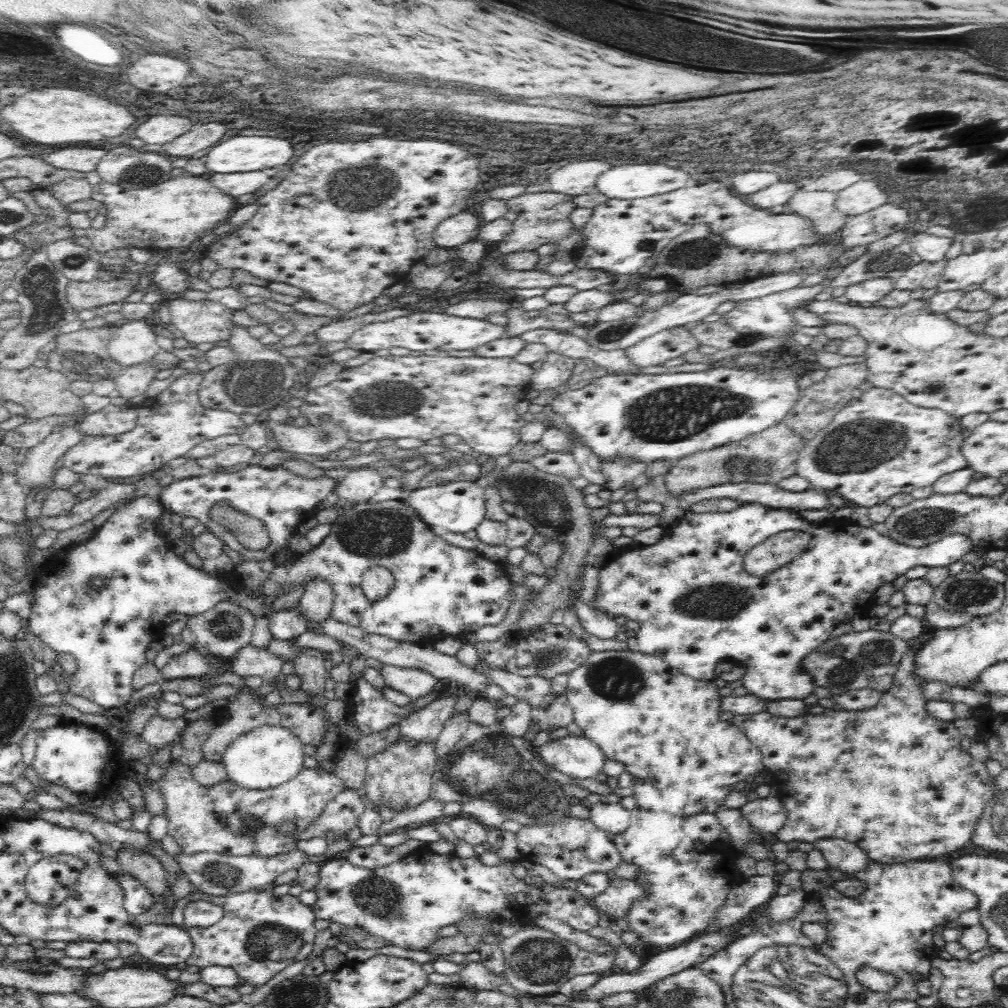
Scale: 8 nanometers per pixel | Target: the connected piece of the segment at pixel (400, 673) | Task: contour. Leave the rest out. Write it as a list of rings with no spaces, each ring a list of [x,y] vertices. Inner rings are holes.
[[[387,664],[380,669],[380,672],[386,687],[402,692],[411,700],[422,698],[422,696],[430,694],[433,690],[447,688],[439,678],[424,671],[424,669],[402,668],[397,665]]]

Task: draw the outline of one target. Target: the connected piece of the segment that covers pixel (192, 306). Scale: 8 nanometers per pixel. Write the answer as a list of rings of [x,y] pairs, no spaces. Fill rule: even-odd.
[[[183,298],[171,300],[169,311],[172,326],[180,330],[189,343],[228,340],[232,328],[236,328],[233,322],[235,312],[207,299],[199,302]]]

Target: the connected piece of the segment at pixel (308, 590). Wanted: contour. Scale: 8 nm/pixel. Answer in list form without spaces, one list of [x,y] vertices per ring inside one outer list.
[[[312,579],[307,583],[299,603],[308,628],[321,633],[319,626],[331,616],[333,600],[334,591],[328,579]]]

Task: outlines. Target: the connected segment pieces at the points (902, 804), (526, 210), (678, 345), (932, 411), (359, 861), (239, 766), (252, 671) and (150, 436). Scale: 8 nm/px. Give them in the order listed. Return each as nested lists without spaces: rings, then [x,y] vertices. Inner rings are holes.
[[[908,648],[908,652],[902,656],[900,664],[894,674],[893,685],[881,696],[879,704],[864,711],[846,710],[826,710],[823,714],[806,715],[797,718],[783,718],[773,716],[768,712],[750,714],[744,722],[744,735],[758,748],[762,756],[762,763],[767,772],[772,776],[774,794],[781,800],[787,816],[785,823],[773,837],[777,837],[784,843],[797,841],[798,843],[814,843],[821,839],[842,839],[856,844],[862,851],[868,854],[869,860],[882,864],[898,864],[922,858],[936,858],[942,854],[949,854],[964,848],[970,844],[974,835],[976,822],[984,812],[984,808],[990,799],[994,797],[998,790],[995,778],[989,775],[985,762],[972,759],[969,752],[962,751],[960,742],[962,732],[957,731],[952,721],[945,722],[937,720],[928,715],[926,711],[927,701],[921,693],[924,684],[918,684],[910,674],[913,672],[913,652]]]
[[[554,192],[524,193],[507,200],[507,207],[517,212],[518,217],[512,222],[512,231],[498,244],[498,250],[504,254],[536,251],[544,244],[557,244],[577,228],[570,223],[570,213],[575,209],[571,197]]]
[[[684,327],[669,328],[653,334],[649,340],[636,343],[625,351],[636,366],[664,365],[672,358],[678,358],[701,344]]]
[[[866,386],[860,398],[853,398],[842,408],[842,410],[838,411],[838,414],[836,414],[832,422],[830,422],[826,428],[820,430],[814,438],[806,441],[796,461],[797,475],[805,478],[810,483],[812,489],[835,491],[838,493],[838,496],[850,502],[851,506],[866,506],[866,508],[870,508],[871,506],[885,503],[886,500],[894,496],[894,494],[900,494],[902,492],[904,492],[904,494],[911,494],[914,489],[933,486],[934,482],[941,476],[944,476],[944,474],[950,474],[951,472],[966,467],[966,459],[964,459],[962,451],[964,440],[964,436],[962,435],[963,429],[962,425],[960,425],[960,420],[952,420],[952,416],[938,408],[920,408],[912,406],[906,399],[897,395],[895,392]]]
[[[408,840],[404,844],[400,844],[395,848],[388,848],[382,844],[376,843],[367,848],[353,847],[346,859],[354,866],[374,870],[374,868],[382,868],[388,866],[396,860],[404,859],[410,852],[418,851],[421,844],[414,840]]]
[[[261,725],[248,733],[242,733],[224,750],[221,757],[228,780],[241,788],[265,790],[280,787],[295,778],[303,770],[303,745],[288,728]]]
[[[250,643],[240,648],[229,660],[234,674],[242,678],[260,676],[264,683],[274,682],[285,662],[266,648],[257,648]]]
[[[182,370],[178,380],[173,382],[170,388],[142,403],[135,403],[138,420],[132,430],[114,436],[86,435],[82,442],[78,442],[63,454],[64,466],[78,474],[96,474],[108,479],[160,474],[163,464],[188,455],[189,450],[204,440],[227,434],[242,434],[247,425],[240,418],[240,414],[201,405],[198,390],[203,378],[198,371]]]

